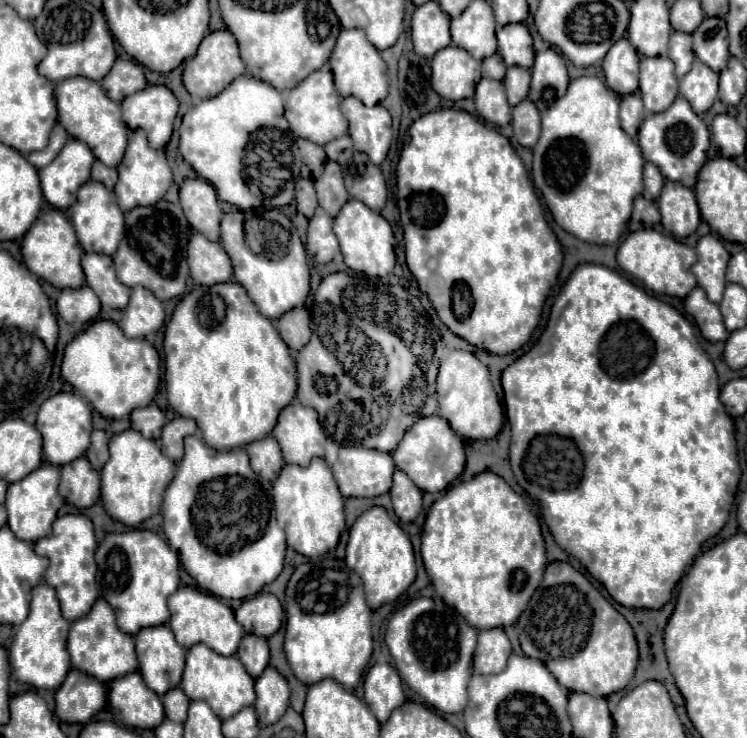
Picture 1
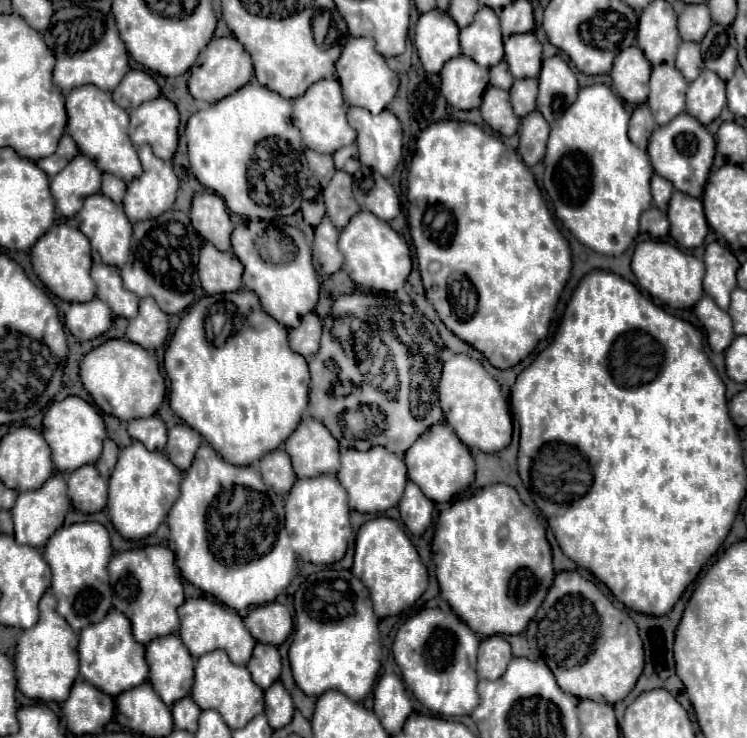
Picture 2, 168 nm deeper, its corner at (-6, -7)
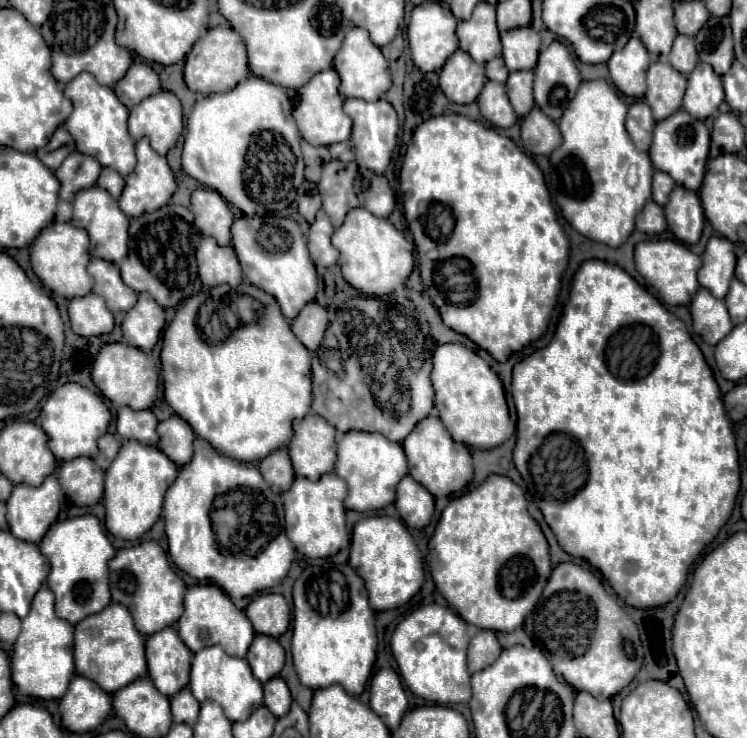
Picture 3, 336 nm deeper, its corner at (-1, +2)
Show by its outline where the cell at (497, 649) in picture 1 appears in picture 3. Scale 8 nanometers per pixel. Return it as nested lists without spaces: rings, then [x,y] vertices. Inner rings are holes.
[[[479,631],[471,639],[469,649],[467,649],[469,673],[489,667],[497,659],[497,655],[501,655],[501,645],[499,645],[495,633],[493,631]]]

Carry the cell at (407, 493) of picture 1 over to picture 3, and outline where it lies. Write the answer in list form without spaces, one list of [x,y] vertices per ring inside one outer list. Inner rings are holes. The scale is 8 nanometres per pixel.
[[[407,475],[397,485],[395,507],[407,527],[423,529],[431,523],[435,501],[433,501],[433,495],[425,491],[425,487],[421,487],[421,483],[417,483],[413,477]]]

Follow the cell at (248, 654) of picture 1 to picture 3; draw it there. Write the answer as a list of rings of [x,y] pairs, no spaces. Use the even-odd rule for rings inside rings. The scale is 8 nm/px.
[[[257,635],[253,639],[253,645],[249,647],[247,661],[251,665],[253,675],[261,681],[267,683],[269,679],[277,677],[279,671],[285,665],[285,651],[279,645],[275,637],[269,635]]]

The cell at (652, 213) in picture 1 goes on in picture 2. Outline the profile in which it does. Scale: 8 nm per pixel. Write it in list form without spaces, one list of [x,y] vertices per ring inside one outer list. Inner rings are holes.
[[[648,208],[646,212],[642,212],[640,216],[640,230],[648,232],[654,238],[662,238],[668,234],[668,220],[666,220],[666,212],[658,210],[658,208]]]

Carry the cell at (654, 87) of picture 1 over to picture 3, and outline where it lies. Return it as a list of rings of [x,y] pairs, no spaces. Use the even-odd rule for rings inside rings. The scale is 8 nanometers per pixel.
[[[651,63],[647,71],[647,93],[645,101],[649,103],[653,117],[657,121],[667,119],[681,109],[681,99],[685,95],[687,79],[669,63]]]

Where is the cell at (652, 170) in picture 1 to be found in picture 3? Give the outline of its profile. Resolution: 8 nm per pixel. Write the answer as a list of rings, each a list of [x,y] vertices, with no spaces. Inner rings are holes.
[[[655,171],[655,175],[653,175],[653,201],[657,205],[665,205],[673,187],[675,187],[675,181],[671,179],[671,175],[665,175],[663,171]]]

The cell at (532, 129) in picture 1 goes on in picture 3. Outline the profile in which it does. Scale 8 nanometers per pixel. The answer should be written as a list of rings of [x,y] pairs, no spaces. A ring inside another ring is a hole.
[[[539,107],[521,123],[521,147],[531,155],[551,155],[561,145],[561,133],[553,119],[549,119]]]

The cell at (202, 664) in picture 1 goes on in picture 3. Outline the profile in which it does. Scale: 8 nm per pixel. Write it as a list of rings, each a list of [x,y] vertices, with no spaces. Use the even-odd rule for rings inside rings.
[[[217,645],[205,647],[195,653],[189,689],[199,703],[203,701],[219,703],[231,721],[245,721],[257,707],[263,705],[263,687],[261,683],[257,683],[257,679],[253,679],[249,663],[245,663],[245,659],[225,655],[225,651]]]

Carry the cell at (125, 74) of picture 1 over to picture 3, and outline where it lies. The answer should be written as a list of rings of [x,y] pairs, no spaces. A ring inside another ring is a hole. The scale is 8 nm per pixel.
[[[143,63],[131,65],[125,77],[115,85],[115,95],[127,109],[135,107],[145,97],[155,95],[159,91],[161,91],[159,75],[149,65],[143,65]]]

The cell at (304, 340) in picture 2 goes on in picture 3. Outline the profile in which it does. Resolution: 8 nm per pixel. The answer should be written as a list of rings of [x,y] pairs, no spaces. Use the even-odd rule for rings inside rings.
[[[315,301],[307,303],[307,305],[301,309],[301,315],[297,315],[297,319],[295,319],[293,325],[291,325],[293,333],[297,335],[297,339],[299,339],[309,351],[317,351],[317,349],[319,349],[327,327],[329,327],[327,309],[321,307],[321,305],[317,305]]]

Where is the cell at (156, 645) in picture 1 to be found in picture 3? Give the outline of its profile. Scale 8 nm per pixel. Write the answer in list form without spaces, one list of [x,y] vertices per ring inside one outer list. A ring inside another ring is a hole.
[[[173,627],[147,637],[147,667],[155,687],[173,697],[189,683],[191,651],[181,643],[181,637]]]

